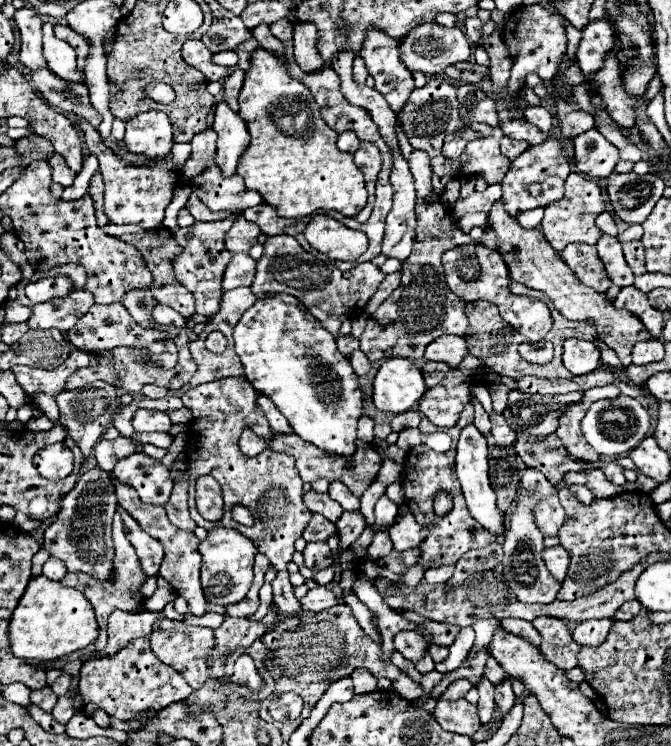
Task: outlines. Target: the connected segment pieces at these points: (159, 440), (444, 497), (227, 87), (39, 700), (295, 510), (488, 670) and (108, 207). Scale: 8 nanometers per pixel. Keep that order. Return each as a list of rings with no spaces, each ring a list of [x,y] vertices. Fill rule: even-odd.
[[[134,434],[134,438],[138,440],[138,442],[142,442],[142,444],[154,444],[154,446],[160,446],[160,448],[170,448],[170,444],[172,444],[172,440],[174,440],[174,436],[170,436],[170,434],[144,434],[144,436],[140,436],[140,434]]]
[[[440,489],[434,497],[434,511],[438,516],[443,516],[448,510],[452,510],[452,498],[445,490]]]
[[[234,68],[230,76],[224,80],[224,100],[232,110],[238,110],[238,94],[242,90],[244,78],[246,78],[246,72],[240,68]]]
[[[44,686],[44,688],[32,692],[32,702],[34,702],[36,706],[40,706],[44,712],[52,712],[52,708],[54,708],[56,702],[58,702],[58,696],[50,690],[50,686]]]
[[[224,378],[218,382],[196,386],[186,394],[182,394],[182,402],[194,414],[194,420],[190,422],[188,428],[188,448],[186,448],[188,474],[192,480],[188,490],[188,506],[190,506],[192,520],[206,530],[212,530],[216,526],[228,526],[248,536],[258,546],[258,550],[270,560],[270,564],[278,570],[278,576],[272,582],[272,590],[274,590],[274,602],[280,608],[282,616],[300,616],[304,610],[298,598],[294,596],[294,588],[288,580],[290,574],[286,570],[286,564],[292,560],[292,554],[296,552],[294,542],[296,538],[302,536],[302,530],[312,514],[302,502],[302,480],[296,470],[294,458],[268,448],[254,458],[248,458],[240,452],[238,440],[244,426],[252,428],[256,434],[272,434],[264,412],[260,412],[260,408],[256,406],[256,390],[252,388],[252,384],[248,384],[246,378]],[[200,474],[208,474],[216,478],[216,482],[222,486],[224,516],[218,522],[202,520],[200,512],[196,510],[194,482]],[[234,504],[248,506],[256,516],[256,524],[246,528],[234,522],[230,516],[230,508]]]
[[[490,656],[488,662],[486,662],[486,668],[484,668],[484,676],[486,676],[494,686],[498,686],[498,684],[506,678],[506,672],[504,672],[502,666]]]
[[[80,120],[80,126],[84,130],[85,142],[90,154],[96,154],[100,162],[100,172],[104,176],[104,212],[108,220],[114,224],[136,224],[144,230],[158,228],[164,218],[164,210],[170,204],[174,196],[174,188],[180,180],[180,174],[176,170],[162,170],[156,166],[130,166],[124,158],[120,158],[116,152],[112,152],[100,138],[100,134],[86,120]]]

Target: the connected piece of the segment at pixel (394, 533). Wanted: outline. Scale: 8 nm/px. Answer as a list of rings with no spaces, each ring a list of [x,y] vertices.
[[[404,506],[404,512],[400,514],[398,522],[394,522],[390,528],[390,538],[392,538],[394,548],[398,552],[410,550],[418,546],[418,540],[422,540],[424,536],[428,536],[428,530],[420,528],[413,514],[408,510],[408,506]]]

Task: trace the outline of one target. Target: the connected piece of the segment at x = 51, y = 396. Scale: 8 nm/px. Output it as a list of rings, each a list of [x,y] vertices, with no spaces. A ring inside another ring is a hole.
[[[74,350],[64,364],[60,364],[54,370],[42,370],[32,366],[12,366],[12,374],[16,376],[18,384],[24,388],[30,404],[38,408],[44,416],[48,416],[52,422],[58,422],[60,412],[56,404],[56,396],[64,390],[66,380],[80,368],[90,364],[92,354]]]

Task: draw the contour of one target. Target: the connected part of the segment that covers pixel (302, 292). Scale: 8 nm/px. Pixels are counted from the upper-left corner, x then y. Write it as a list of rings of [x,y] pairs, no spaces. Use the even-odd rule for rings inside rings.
[[[278,234],[278,236],[270,236],[264,242],[264,254],[256,266],[256,278],[252,282],[252,292],[258,298],[272,294],[272,292],[274,294],[284,292],[284,294],[296,296],[298,300],[304,302],[304,306],[310,310],[310,314],[316,316],[316,320],[320,320],[324,324],[324,328],[338,338],[338,336],[342,336],[340,334],[342,322],[348,318],[354,320],[358,316],[358,312],[364,310],[364,306],[374,296],[380,282],[384,280],[384,276],[386,274],[372,262],[362,262],[348,272],[340,272],[334,264],[322,262],[322,260],[314,258],[312,254],[308,254],[296,242],[294,236]]]

